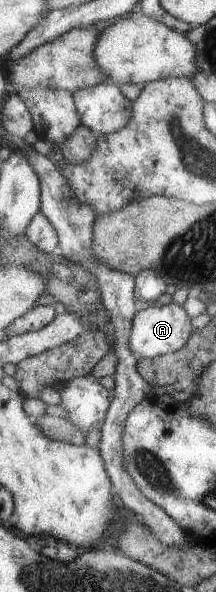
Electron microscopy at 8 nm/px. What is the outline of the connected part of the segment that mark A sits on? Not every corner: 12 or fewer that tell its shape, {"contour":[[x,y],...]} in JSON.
{"contour":[[171,303],[141,311],[131,349],[155,359],[193,337],[189,312]]}

